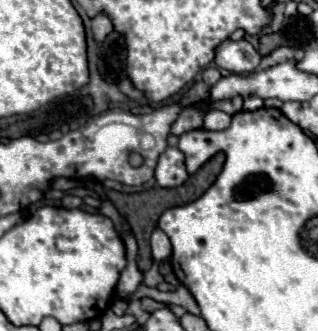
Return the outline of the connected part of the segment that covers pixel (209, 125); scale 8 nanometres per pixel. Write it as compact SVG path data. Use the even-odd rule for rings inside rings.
M210 110L206 116L204 116L204 126L206 130L224 130L230 126L230 120L232 116L226 114L226 112L220 112L220 110Z

